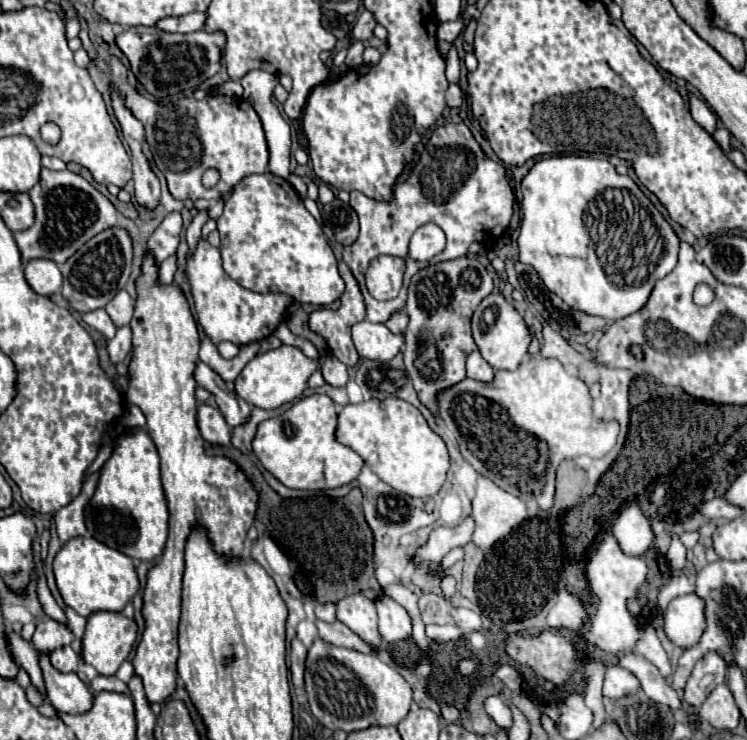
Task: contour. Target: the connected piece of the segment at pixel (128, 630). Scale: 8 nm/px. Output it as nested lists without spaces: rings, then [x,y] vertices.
[[[95,612],[87,618],[81,658],[85,664],[93,666],[101,676],[113,676],[119,670],[121,662],[131,652],[135,638],[137,638],[137,626],[133,618],[125,618],[121,612]]]

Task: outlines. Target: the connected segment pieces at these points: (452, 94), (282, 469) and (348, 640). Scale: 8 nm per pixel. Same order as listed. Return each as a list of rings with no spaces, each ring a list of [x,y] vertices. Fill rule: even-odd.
[[[449,84],[449,88],[447,88],[447,104],[451,108],[455,108],[455,106],[461,106],[461,102],[463,102],[463,92],[461,92],[459,84]]]
[[[307,396],[297,400],[281,416],[259,424],[253,452],[283,486],[297,490],[331,490],[353,482],[361,468],[363,458],[349,446],[337,442],[337,412],[329,396]]]
[[[315,620],[315,626],[317,626],[319,638],[323,642],[329,642],[329,644],[335,644],[335,646],[345,646],[345,648],[355,648],[359,652],[371,652],[371,646],[365,644],[357,634],[353,634],[339,620],[335,620],[331,624],[329,622],[321,622],[321,620]]]

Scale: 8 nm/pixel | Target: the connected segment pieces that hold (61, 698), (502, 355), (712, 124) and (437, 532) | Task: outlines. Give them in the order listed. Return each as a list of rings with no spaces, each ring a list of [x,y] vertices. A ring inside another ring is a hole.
[[[37,652],[37,654],[39,654],[39,666],[43,670],[45,692],[53,708],[65,714],[87,712],[93,704],[93,694],[87,688],[87,684],[83,684],[75,672],[61,674],[59,670],[55,670],[45,652]]]
[[[489,294],[479,304],[479,308],[473,314],[473,338],[481,356],[495,370],[515,370],[521,364],[521,360],[527,356],[527,348],[531,344],[529,326],[503,294]]]
[[[691,96],[691,116],[709,134],[713,134],[713,130],[717,130],[717,118],[715,118],[715,114],[709,110],[709,106],[703,100],[697,100],[693,96]]]
[[[467,518],[465,522],[461,522],[455,528],[435,528],[427,542],[423,546],[419,546],[413,556],[411,556],[411,564],[415,568],[421,568],[427,562],[439,562],[449,550],[457,548],[457,546],[465,546],[467,542],[471,542],[475,524],[471,518]]]

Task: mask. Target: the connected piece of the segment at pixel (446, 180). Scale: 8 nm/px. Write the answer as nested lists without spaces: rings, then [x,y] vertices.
[[[443,124],[433,130],[429,152],[421,154],[403,182],[393,186],[391,200],[375,200],[357,190],[351,192],[349,204],[359,214],[361,234],[353,246],[345,246],[343,260],[357,278],[363,292],[363,274],[379,254],[407,256],[407,246],[413,232],[425,222],[435,222],[447,236],[445,250],[431,262],[453,260],[467,254],[471,242],[493,246],[507,230],[513,216],[513,190],[505,178],[501,162],[491,160],[477,144],[471,130],[461,124]]]

